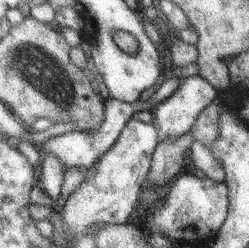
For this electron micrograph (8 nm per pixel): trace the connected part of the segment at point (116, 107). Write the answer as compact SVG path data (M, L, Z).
M173 74L167 81L160 85L160 88L147 100L136 100L134 103L124 103L120 100L109 99L109 111L105 112L103 123L99 124L97 129L91 129L87 133L81 133L80 131L72 131L55 136L51 140L51 150L55 157L59 158L61 163L65 164L65 167L84 167L90 169L94 167L97 161L102 158L115 144L126 126L127 121L130 121L132 115L136 111L146 111L159 104L161 101L168 99L172 95L173 91L176 91L180 87L180 81L183 77L180 74Z

